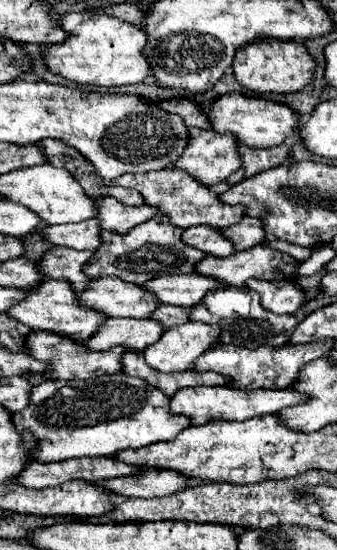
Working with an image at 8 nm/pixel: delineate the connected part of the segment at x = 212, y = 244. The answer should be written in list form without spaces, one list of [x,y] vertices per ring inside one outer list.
[[[209,226],[187,228],[183,232],[183,242],[199,248],[199,250],[211,254],[211,256],[219,256],[219,258],[225,258],[225,256],[237,252],[233,248],[233,244],[229,244],[229,240],[225,240],[225,236],[221,236],[221,230],[209,228]]]

